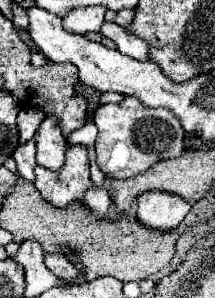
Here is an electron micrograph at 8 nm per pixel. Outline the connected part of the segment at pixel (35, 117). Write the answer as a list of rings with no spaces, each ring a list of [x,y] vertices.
[[[24,108],[18,114],[18,132],[20,132],[20,144],[24,144],[26,140],[30,140],[34,136],[34,132],[38,130],[40,122],[44,120],[40,110],[34,108]]]

